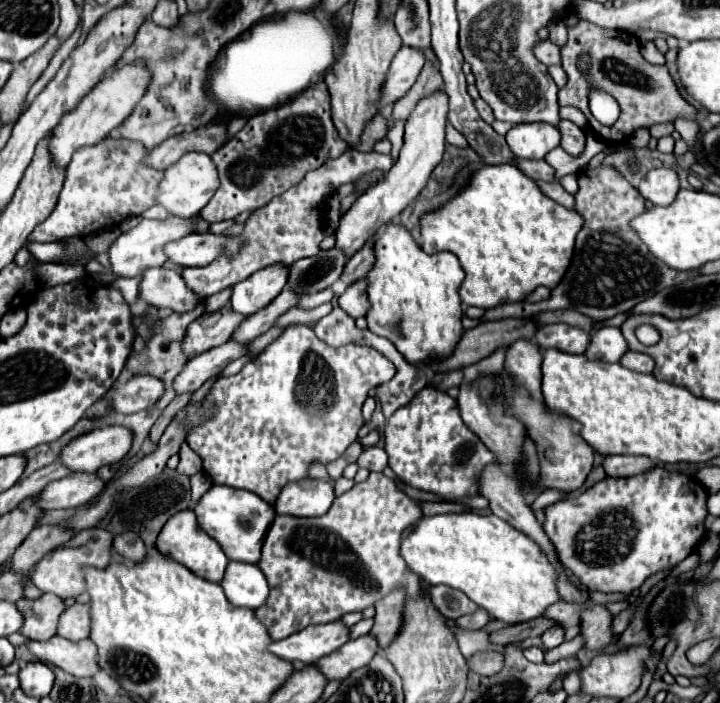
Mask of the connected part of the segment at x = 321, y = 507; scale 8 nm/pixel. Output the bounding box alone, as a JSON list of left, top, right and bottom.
[274,480,334,516]

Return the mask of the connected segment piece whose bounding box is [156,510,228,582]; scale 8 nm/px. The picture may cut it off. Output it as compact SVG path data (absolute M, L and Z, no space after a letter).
M182 510L180 514L174 514L162 528L158 542L156 542L156 550L164 556L174 558L176 562L184 564L188 570L192 570L194 574L198 574L204 580L210 582L220 582L228 564L226 554L220 550L220 544L214 542L214 538L210 538L208 534L204 534L204 530L200 530L198 522L196 522L196 514L194 510Z

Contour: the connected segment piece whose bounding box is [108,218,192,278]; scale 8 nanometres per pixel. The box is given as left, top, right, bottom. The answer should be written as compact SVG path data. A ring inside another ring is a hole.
M168 218L166 222L158 222L158 220L140 220L138 226L130 228L128 232L120 234L116 238L116 242L112 242L112 246L108 248L108 258L110 258L110 272L122 278L132 278L138 276L144 268L150 266L162 266L168 258L162 252L162 246L166 242L184 238L192 232L192 220L182 220L182 218Z

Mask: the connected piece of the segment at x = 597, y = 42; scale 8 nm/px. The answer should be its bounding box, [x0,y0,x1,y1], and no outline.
[558,20,694,144]

